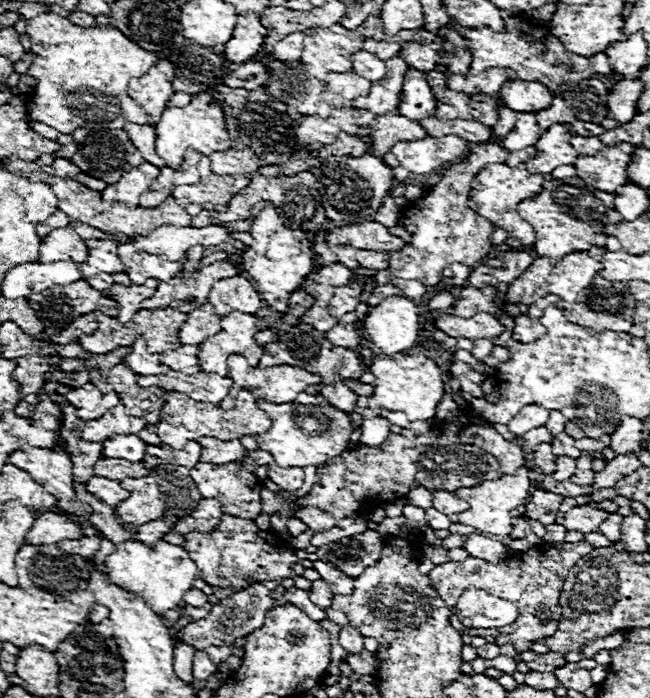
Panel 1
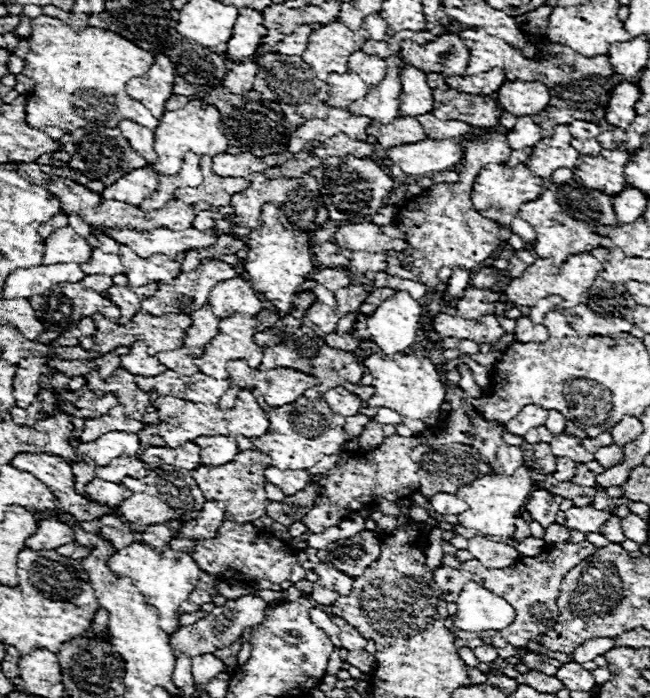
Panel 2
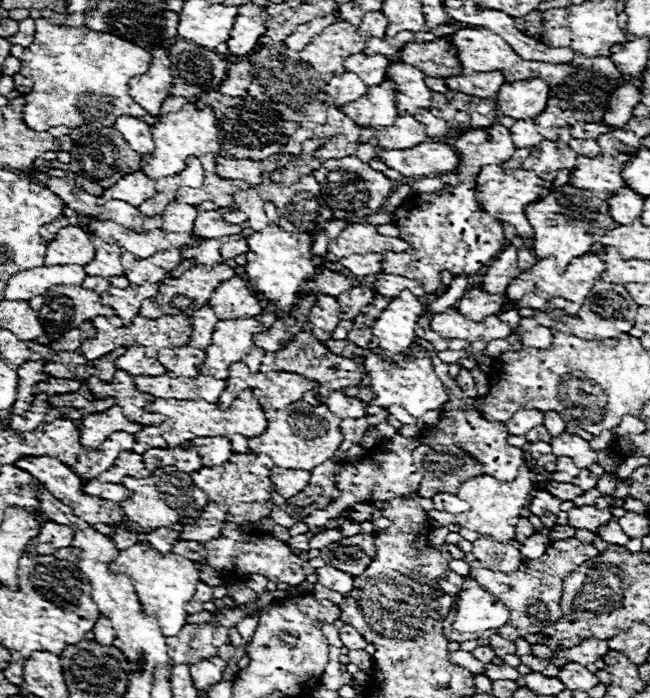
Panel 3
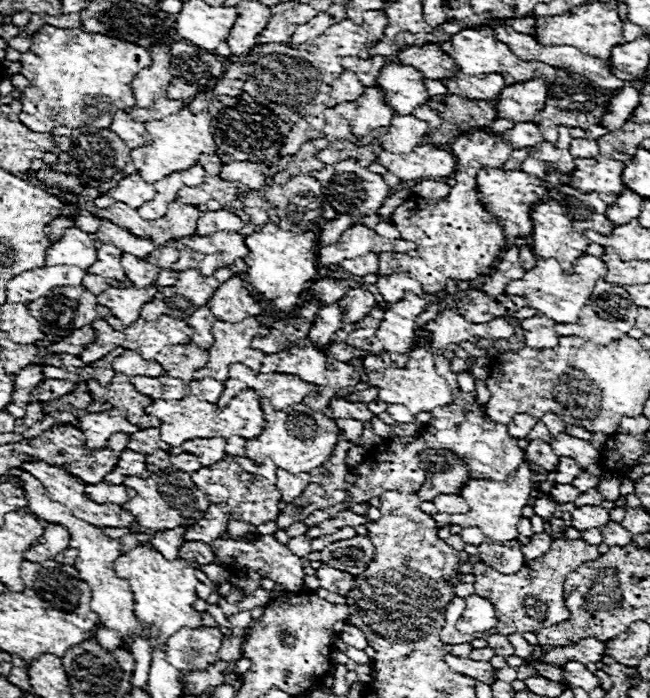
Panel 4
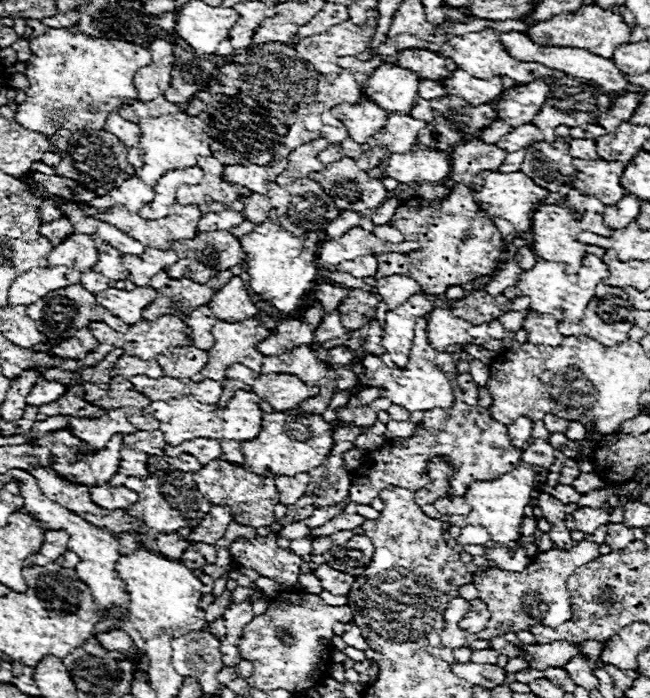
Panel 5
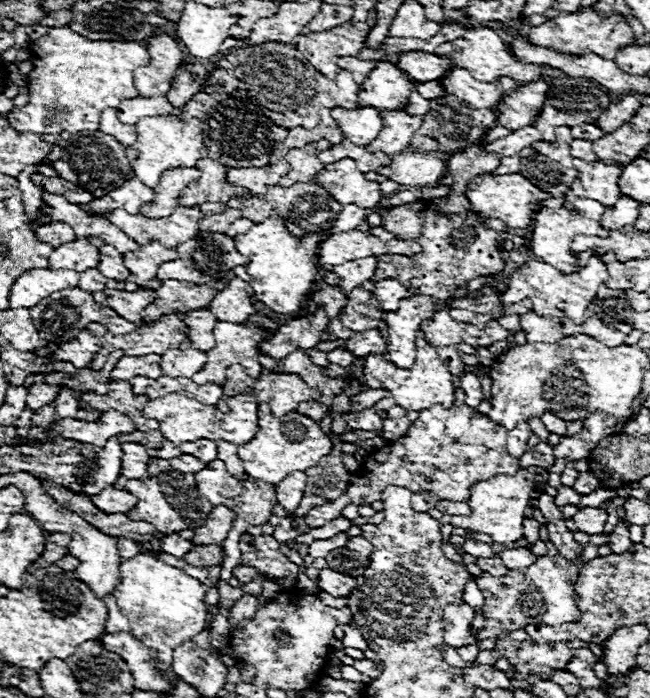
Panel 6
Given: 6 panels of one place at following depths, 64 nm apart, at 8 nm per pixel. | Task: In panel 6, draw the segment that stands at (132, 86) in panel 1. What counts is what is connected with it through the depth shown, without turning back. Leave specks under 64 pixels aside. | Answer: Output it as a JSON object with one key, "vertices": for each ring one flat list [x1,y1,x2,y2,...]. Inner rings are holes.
{"vertices":[[156,34,146,40,150,64,134,70,134,84,144,98,164,96,174,80,174,72,182,64,182,50,168,34]]}

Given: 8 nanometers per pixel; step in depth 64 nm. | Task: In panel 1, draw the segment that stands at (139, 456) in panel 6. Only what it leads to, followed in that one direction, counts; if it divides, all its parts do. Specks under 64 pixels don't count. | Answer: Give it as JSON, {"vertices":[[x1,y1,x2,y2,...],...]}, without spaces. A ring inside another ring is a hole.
{"vertices":[[98,458,94,466,94,474,108,478,108,480,122,480,122,478,142,478,150,474,142,464,130,464,130,460,108,460,108,458]]}

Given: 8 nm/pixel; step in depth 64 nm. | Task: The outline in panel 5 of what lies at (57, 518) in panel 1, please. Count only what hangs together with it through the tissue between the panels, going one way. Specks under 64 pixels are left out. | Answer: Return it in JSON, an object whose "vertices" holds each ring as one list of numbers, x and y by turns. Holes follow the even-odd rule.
{"vertices":[[46,530,44,532,44,544,42,544,42,550,38,554,44,556,46,562,54,562,56,558,60,558,66,552,66,542,68,542,66,532,62,532,62,530]]}

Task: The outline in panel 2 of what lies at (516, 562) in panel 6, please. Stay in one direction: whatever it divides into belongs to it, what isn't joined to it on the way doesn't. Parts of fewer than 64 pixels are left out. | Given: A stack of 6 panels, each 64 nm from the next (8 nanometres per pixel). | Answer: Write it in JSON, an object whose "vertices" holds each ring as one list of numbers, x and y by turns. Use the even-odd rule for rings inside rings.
{"vertices":[[486,536,472,538,468,550,486,568,510,568,520,560,520,554,516,548,502,542,492,542]]}

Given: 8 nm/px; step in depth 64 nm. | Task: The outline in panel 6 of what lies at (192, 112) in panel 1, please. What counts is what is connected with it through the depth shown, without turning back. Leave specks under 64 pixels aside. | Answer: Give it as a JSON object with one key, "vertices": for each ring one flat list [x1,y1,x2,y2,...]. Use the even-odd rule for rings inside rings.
{"vertices":[[156,116,154,120,140,120,136,124,138,140,126,148,126,158,130,166,134,168,134,178,138,178,142,184,156,188,160,176,164,170,170,168,194,168,200,158,208,156,208,150,204,148,202,140,204,134,198,128,198,122,182,122,178,116]]}

